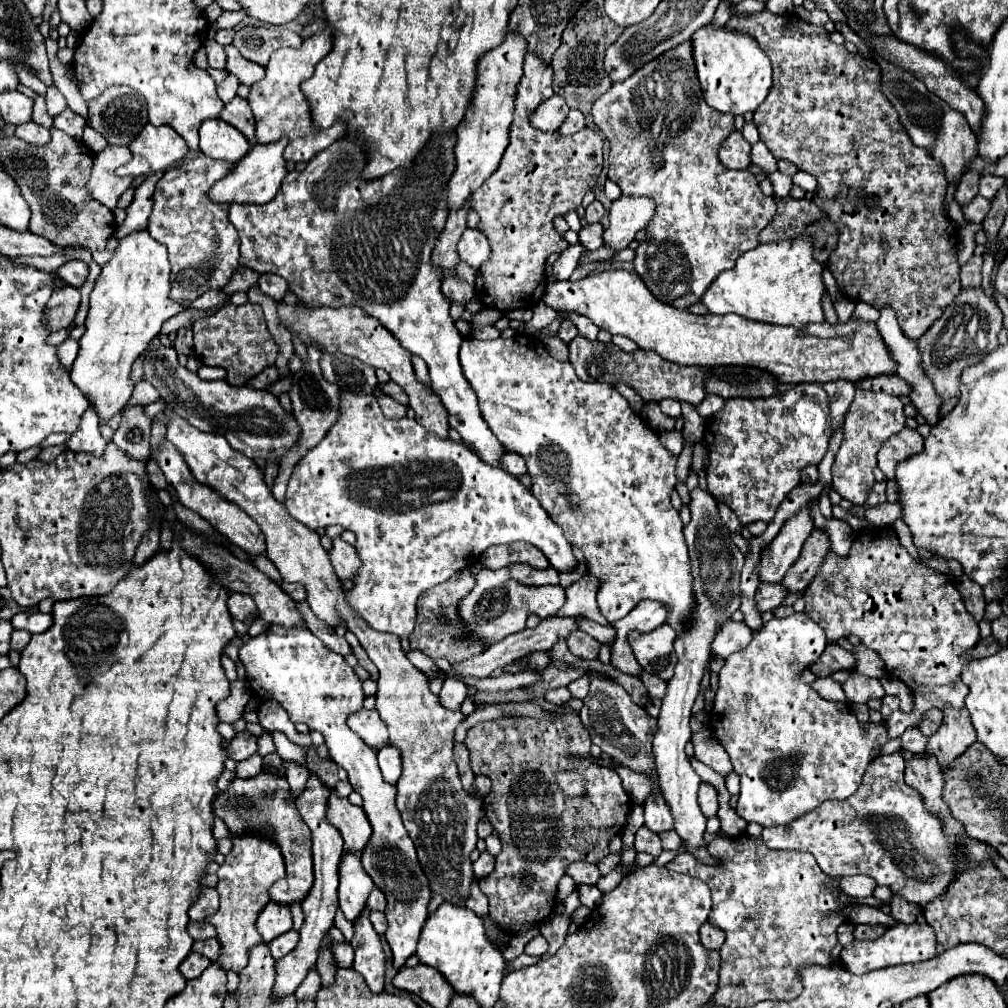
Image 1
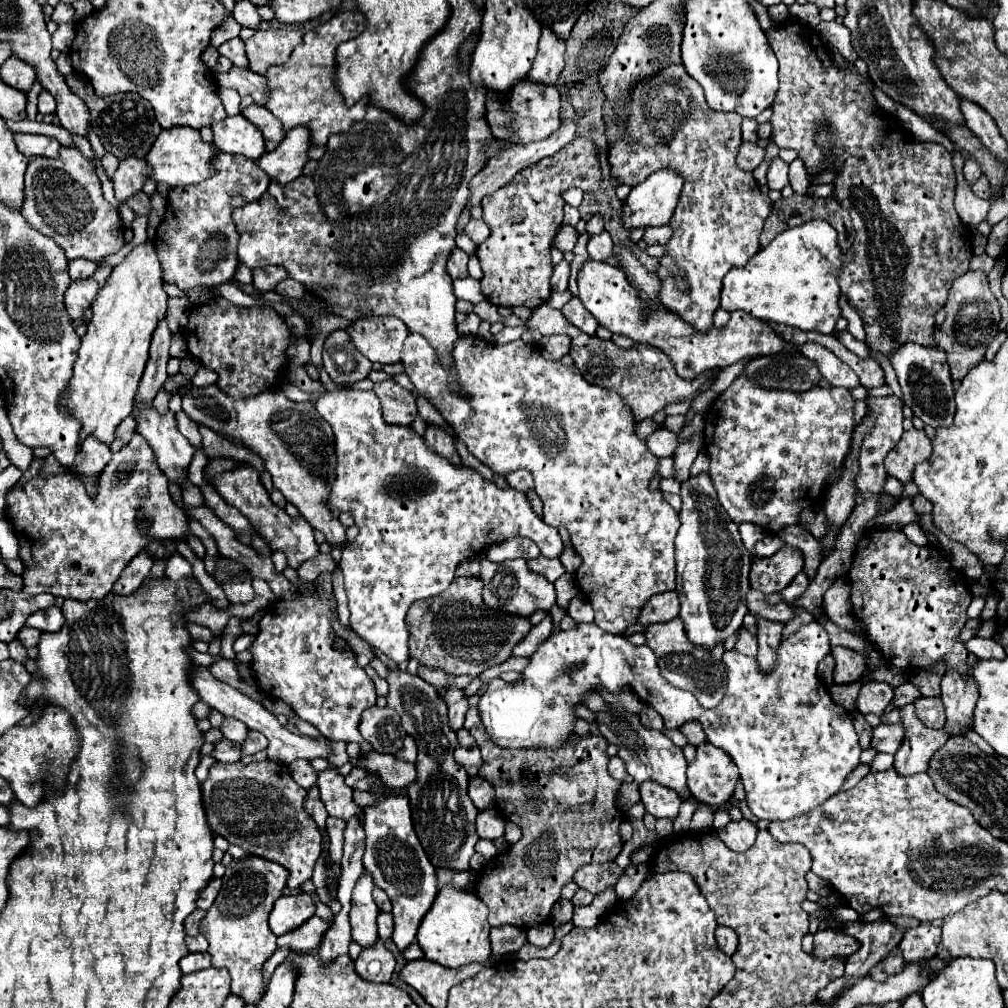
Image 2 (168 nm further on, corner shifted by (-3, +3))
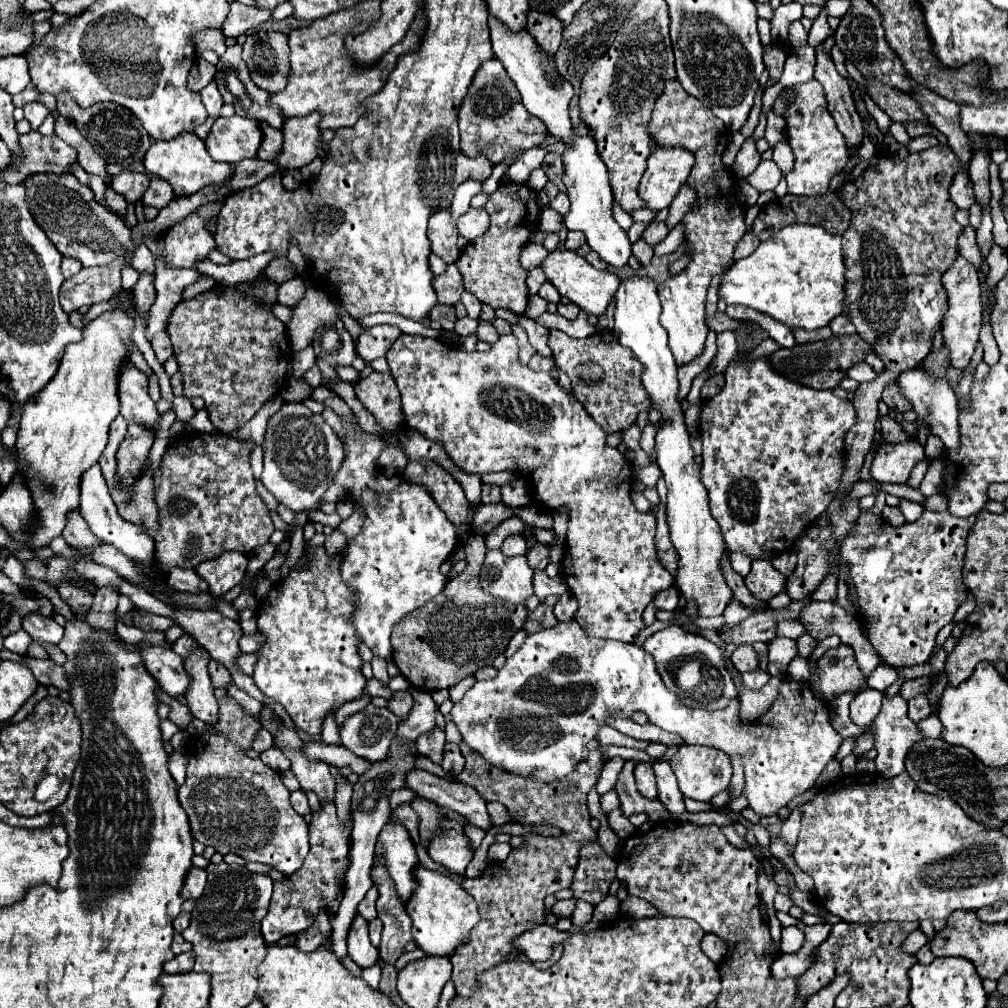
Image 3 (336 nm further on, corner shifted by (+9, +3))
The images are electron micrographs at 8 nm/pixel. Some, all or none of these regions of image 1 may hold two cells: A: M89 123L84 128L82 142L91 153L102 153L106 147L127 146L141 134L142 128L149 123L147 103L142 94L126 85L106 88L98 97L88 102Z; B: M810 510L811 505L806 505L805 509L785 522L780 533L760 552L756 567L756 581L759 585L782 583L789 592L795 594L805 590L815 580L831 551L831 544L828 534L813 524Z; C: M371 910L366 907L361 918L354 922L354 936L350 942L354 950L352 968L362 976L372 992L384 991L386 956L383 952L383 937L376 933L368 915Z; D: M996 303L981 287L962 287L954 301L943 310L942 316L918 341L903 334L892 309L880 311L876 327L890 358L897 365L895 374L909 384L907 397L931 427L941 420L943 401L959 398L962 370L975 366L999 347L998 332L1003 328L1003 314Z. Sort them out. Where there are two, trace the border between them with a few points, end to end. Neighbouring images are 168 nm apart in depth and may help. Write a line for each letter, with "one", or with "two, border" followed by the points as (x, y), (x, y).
A: two, border (88, 125), (95, 129), (109, 144)
B: two, border (814, 526), (803, 541), (797, 559), (787, 570), (781, 582)
C: one
D: two, border (917, 341), (921, 366), (930, 378), (933, 388), (942, 401)

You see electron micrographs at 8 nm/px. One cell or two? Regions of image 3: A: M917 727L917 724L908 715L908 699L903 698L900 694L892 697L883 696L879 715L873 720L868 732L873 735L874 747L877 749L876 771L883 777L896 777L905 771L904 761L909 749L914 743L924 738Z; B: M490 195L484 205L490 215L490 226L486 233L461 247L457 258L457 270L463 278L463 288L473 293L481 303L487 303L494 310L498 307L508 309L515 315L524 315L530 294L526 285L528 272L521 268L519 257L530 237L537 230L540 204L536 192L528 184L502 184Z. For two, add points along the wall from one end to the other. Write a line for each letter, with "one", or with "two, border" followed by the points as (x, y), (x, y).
A: one
B: one

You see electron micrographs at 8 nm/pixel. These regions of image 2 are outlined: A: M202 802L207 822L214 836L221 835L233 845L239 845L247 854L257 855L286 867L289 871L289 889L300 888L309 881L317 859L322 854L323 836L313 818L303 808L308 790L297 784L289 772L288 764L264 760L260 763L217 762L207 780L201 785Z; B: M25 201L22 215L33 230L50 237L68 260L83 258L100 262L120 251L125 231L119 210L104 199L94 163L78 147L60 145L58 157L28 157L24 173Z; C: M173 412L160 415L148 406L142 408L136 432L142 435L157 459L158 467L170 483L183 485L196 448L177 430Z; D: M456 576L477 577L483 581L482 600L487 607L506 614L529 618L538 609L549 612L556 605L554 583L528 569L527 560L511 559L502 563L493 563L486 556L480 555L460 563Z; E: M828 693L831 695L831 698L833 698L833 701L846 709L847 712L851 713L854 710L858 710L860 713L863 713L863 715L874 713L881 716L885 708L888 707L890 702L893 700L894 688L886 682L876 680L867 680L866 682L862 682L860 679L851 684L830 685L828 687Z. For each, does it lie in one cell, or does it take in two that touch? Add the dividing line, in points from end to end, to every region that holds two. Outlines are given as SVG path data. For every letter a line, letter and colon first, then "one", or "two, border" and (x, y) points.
A: one
B: one
C: one
D: one
E: two, border (863, 682), (855, 699), (856, 709)

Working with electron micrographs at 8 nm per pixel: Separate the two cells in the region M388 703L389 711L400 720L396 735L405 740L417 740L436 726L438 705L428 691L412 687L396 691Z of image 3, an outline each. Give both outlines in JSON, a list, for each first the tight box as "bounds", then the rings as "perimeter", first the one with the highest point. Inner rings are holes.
[{"bounds":[396,687,438,740],"perimeter":[[[412,687],[409,690],[412,693],[414,705],[407,719],[400,720],[396,735],[405,740],[417,740],[420,735],[432,731],[436,726],[435,712],[438,710],[438,705],[428,691]]]},{"bounds":[388,690,414,720],"perimeter":[[[401,690],[394,692],[388,703],[389,711],[393,712],[399,720],[405,720],[414,705],[414,700],[410,690]]]}]

